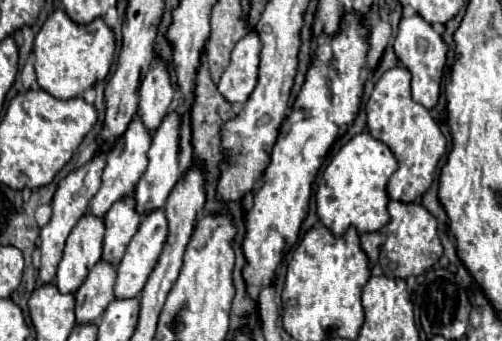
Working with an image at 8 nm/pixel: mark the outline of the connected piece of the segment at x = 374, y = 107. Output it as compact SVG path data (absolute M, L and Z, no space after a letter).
M393 67L383 73L383 77L377 81L369 101L367 101L367 131L371 137L387 143L391 153L395 155L399 167L391 175L387 183L389 199L401 201L401 203L413 203L417 201L433 183L435 167L445 153L447 141L429 115L429 111L415 103L411 99L411 73L405 67Z

